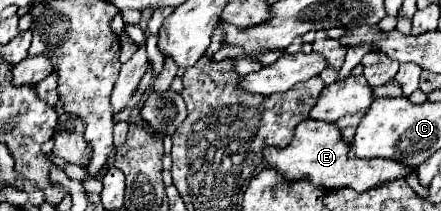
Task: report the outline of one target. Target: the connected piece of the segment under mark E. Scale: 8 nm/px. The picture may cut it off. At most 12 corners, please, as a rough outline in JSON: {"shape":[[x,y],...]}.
{"shape":[[303,120],[263,160],[285,180],[365,192],[405,178],[395,160],[347,158],[329,122]]}

